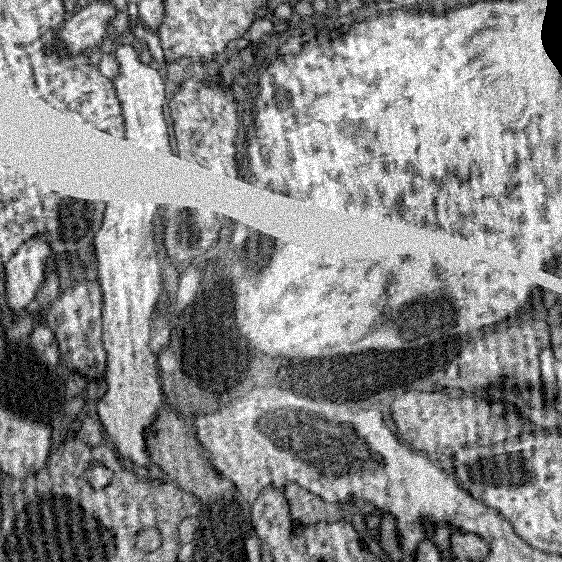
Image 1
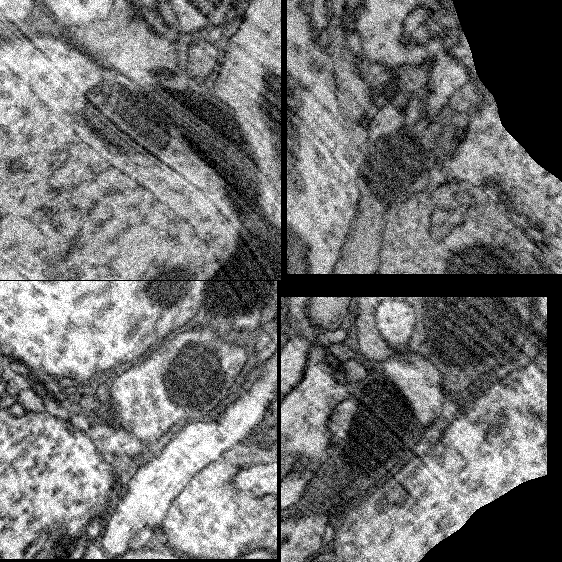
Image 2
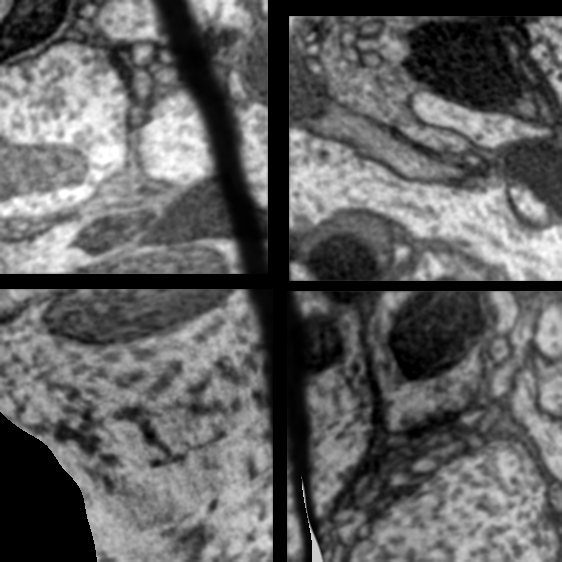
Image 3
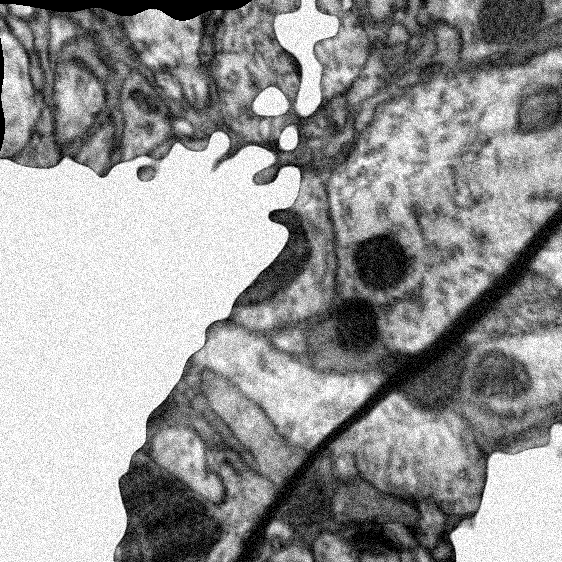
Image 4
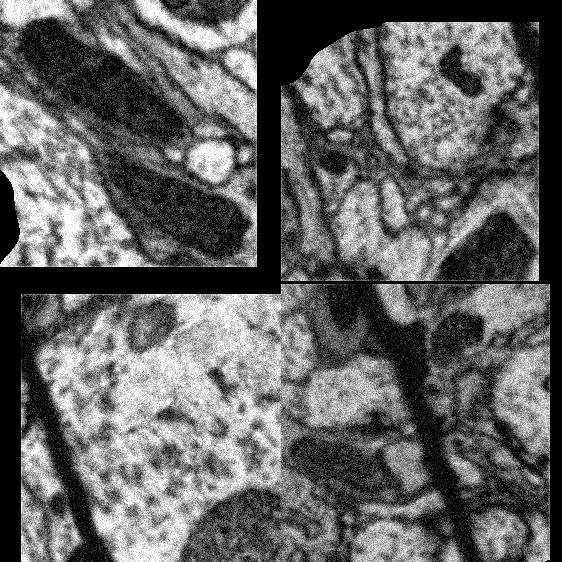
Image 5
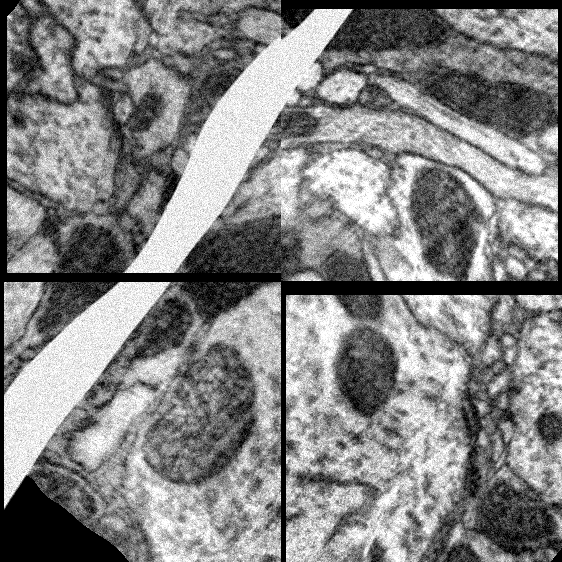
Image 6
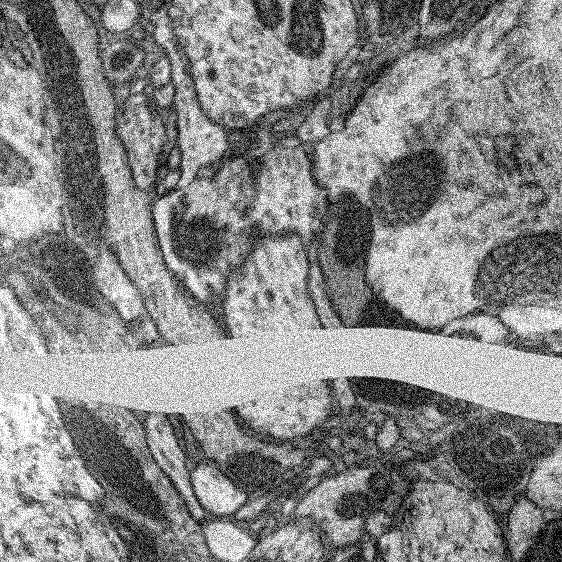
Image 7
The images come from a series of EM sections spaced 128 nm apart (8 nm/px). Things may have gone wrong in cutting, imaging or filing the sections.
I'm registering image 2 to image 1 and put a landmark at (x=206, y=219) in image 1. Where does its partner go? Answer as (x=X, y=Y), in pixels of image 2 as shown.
(x=177, y=366)

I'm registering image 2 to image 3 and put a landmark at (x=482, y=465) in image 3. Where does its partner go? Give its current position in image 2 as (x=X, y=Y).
(x=93, y=466)

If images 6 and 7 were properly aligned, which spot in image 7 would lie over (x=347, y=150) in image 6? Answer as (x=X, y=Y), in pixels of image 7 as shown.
(x=256, y=421)

